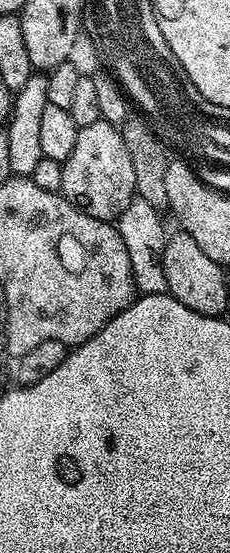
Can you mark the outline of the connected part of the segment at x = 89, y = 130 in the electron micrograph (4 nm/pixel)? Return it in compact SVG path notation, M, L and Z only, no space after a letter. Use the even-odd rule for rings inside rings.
M106 120L91 122L91 126L78 128L75 150L63 162L63 186L60 195L64 196L74 208L91 214L91 218L116 222L131 206L137 196L135 170L123 143L121 129Z

